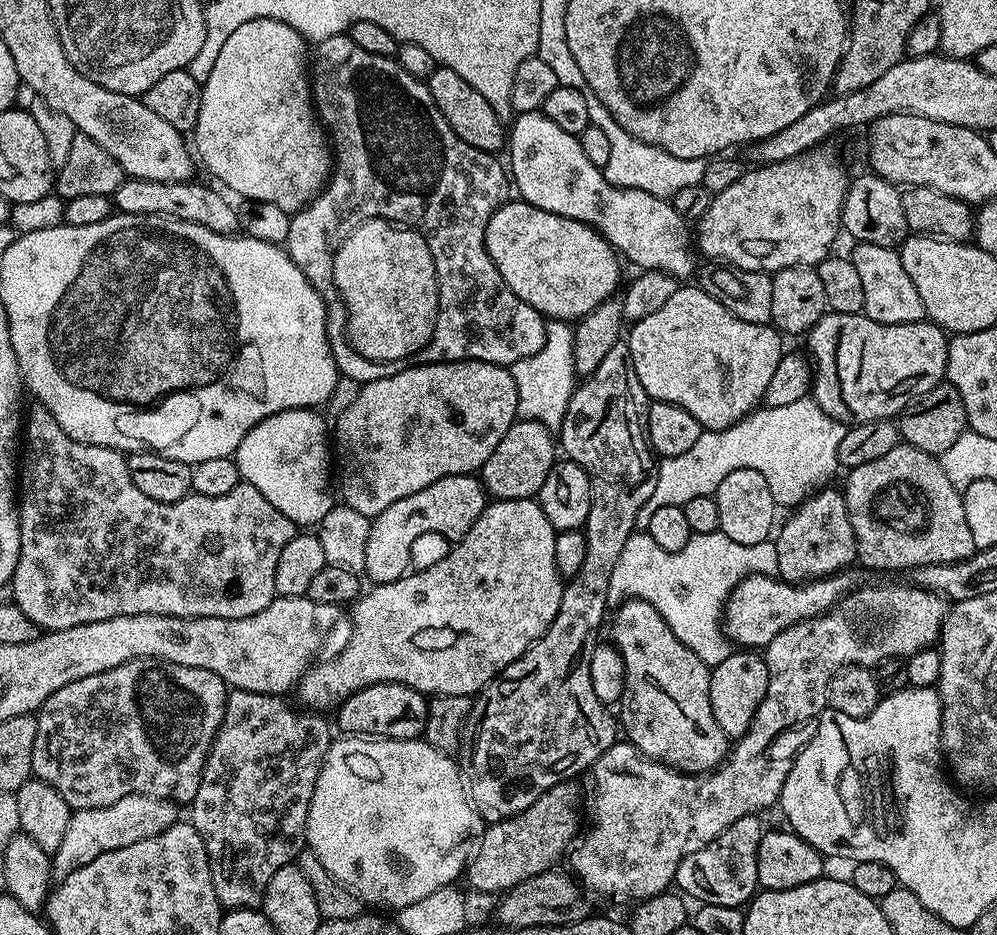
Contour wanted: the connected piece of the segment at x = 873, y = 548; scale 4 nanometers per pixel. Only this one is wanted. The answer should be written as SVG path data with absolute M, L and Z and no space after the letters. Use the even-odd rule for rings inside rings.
M901 442L890 454L882 454L882 458L874 458L874 462L866 462L866 466L858 466L847 473L848 485L843 485L844 501L848 507L848 517L854 530L856 539L856 559L862 565L873 568L876 572L900 572L903 568L915 570L922 566L931 564L953 564L959 560L967 560L973 552L977 551L974 546L974 537L970 535L970 525L966 523L966 510L964 509L964 498L961 489L952 485L941 461L928 452L923 452L912 445Z

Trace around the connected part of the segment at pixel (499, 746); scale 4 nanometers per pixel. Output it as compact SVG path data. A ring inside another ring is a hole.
M619 342L611 347L606 358L599 363L596 370L586 377L583 377L582 383L573 392L570 398L570 406L566 406L566 418L562 418L558 429L558 444L562 449L563 455L569 460L573 460L578 466L582 466L582 470L586 470L586 474L590 478L590 514L586 518L583 526L584 537L586 538L586 558L582 558L582 566L578 570L578 574L574 574L564 585L564 593L562 594L562 602L558 606L558 614L554 618L552 625L546 630L546 634L541 640L537 640L531 648L527 648L524 653L510 666L506 666L506 670L502 670L499 676L483 689L473 699L472 709L468 715L468 723L464 725L464 735L462 737L462 753L464 752L464 760L462 759L462 772L466 777L466 791L476 806L476 813L485 825L497 824L506 818L510 818L514 814L518 814L522 810L526 810L526 806L530 806L534 802L538 802L538 798L547 788L552 788L556 784L561 783L563 772L584 772L587 773L595 764L598 758L602 758L602 754L606 754L606 750L610 750L610 746L617 743L618 740L618 720L615 715L610 713L609 705L598 700L594 694L594 685L591 682L591 654L598 645L601 639L600 627L605 627L606 613L610 608L608 595L610 594L610 576L614 574L614 566L618 563L618 557L622 555L622 546L626 546L626 542L631 538L633 532L637 531L636 519L638 518L638 510L642 510L642 506L646 506L646 501L650 499L650 494L654 494L654 482L656 481L656 469L658 467L657 457L654 455L647 438L648 426L648 408L652 401L643 389L641 382L638 379L638 374L634 373L634 357L628 349L627 343Z

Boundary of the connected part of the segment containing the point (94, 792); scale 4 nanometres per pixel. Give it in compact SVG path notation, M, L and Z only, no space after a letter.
M159 658L131 660L122 666L114 666L114 670L106 670L102 674L90 674L90 678L78 678L78 682L70 682L70 686L62 686L62 690L50 694L50 698L40 707L36 716L36 733L32 747L32 771L35 779L54 786L54 790L58 790L58 794L62 794L62 798L66 798L66 802L73 810L110 806L110 802L118 802L118 798L126 798L135 792L143 796L170 800L180 806L191 805L193 798L198 794L200 775L204 769L208 752L212 749L218 726L222 722L222 714L228 701L229 691L229 685L225 684L223 678L210 670L182 666Z

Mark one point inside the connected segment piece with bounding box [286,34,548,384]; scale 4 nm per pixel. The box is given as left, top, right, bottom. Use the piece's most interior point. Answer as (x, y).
(396, 159)

